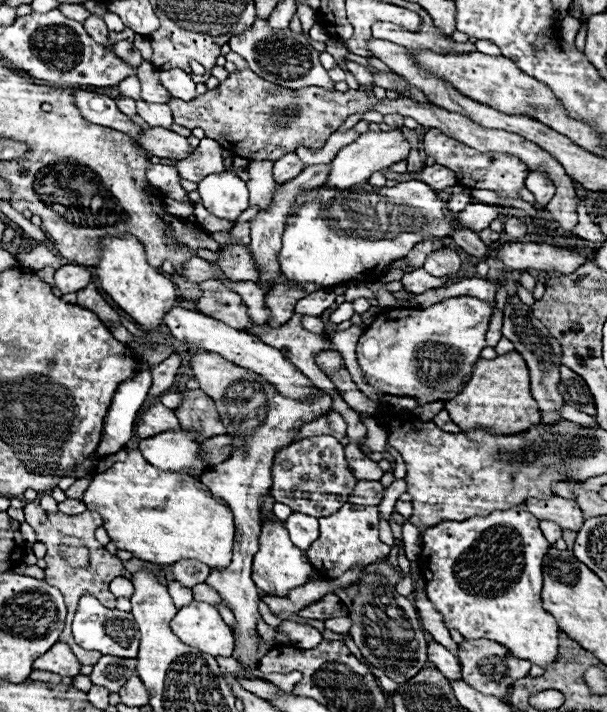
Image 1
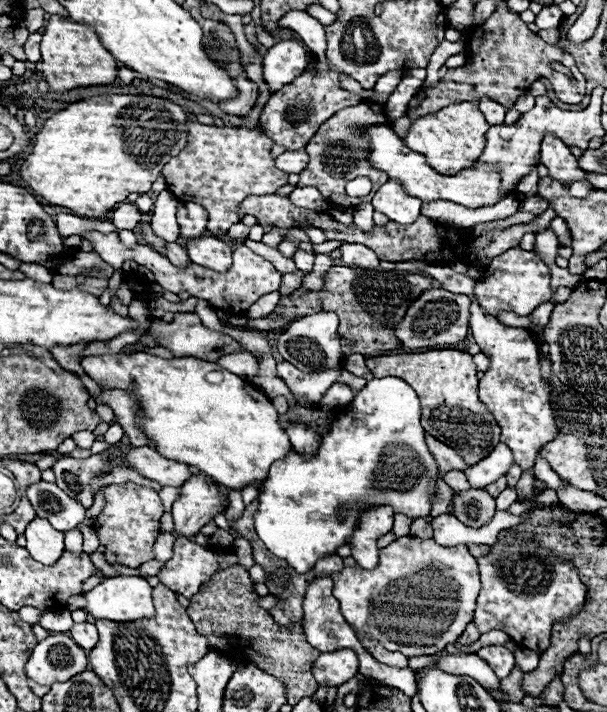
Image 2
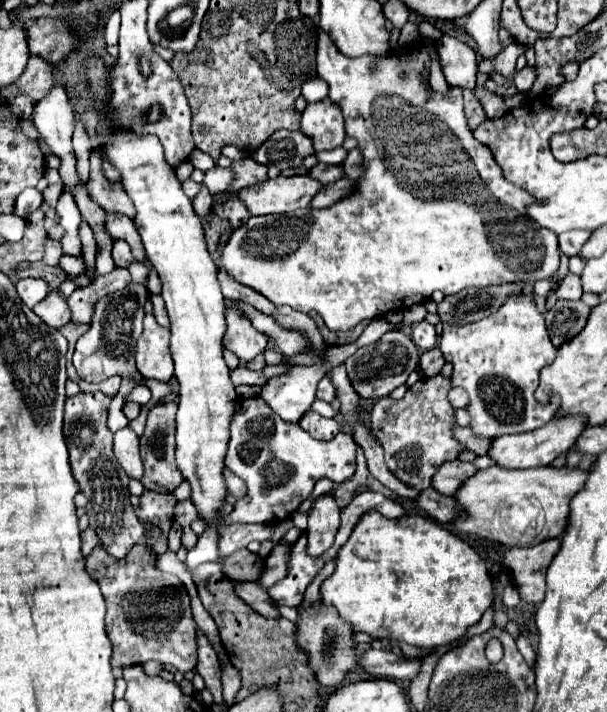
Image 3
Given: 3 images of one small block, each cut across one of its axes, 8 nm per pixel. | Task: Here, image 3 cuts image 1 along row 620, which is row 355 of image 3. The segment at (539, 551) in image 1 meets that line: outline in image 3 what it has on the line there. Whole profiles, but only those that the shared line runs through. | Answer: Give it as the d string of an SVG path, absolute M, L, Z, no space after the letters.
M522 294L522 296L510 296L510 300L498 308L498 312L490 314L484 320L478 320L474 324L466 326L450 326L444 324L444 332L440 336L438 348L442 350L446 362L452 362L454 372L452 372L452 384L462 386L470 394L470 406L466 408L472 416L472 430L474 434L482 438L498 438L504 434L520 434L520 432L530 432L536 430L544 424L548 424L556 412L560 400L550 400L546 404L540 404L534 398L534 392L540 384L540 370L546 368L550 362L556 358L556 348L550 342L544 316L536 310L536 304L532 300L532 294Z

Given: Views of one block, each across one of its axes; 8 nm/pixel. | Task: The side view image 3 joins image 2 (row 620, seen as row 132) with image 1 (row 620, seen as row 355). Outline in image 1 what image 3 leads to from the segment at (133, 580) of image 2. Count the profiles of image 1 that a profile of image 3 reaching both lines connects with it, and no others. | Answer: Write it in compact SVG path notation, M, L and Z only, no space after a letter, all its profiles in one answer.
M192 602L182 606L172 618L170 628L184 644L210 656L230 656L234 650L232 630L212 604Z

